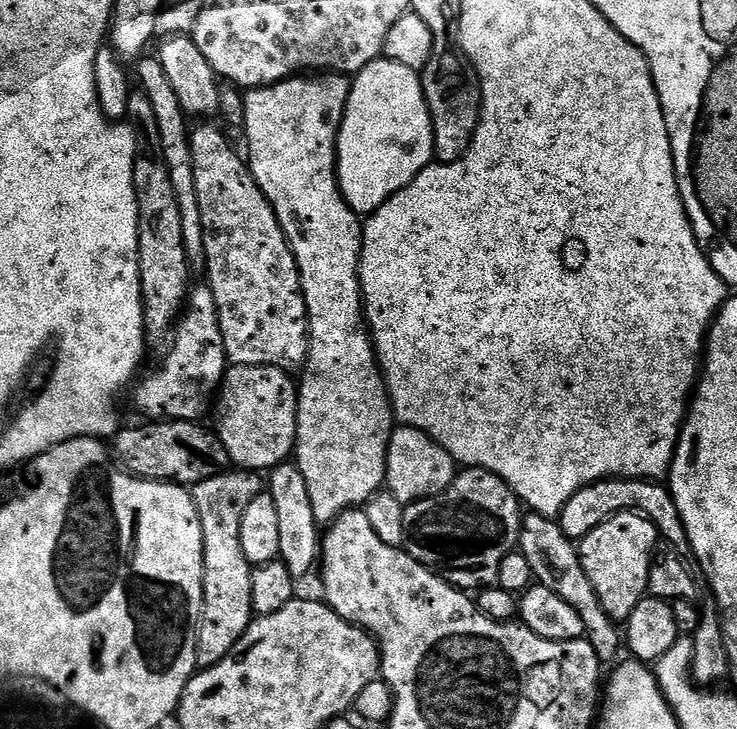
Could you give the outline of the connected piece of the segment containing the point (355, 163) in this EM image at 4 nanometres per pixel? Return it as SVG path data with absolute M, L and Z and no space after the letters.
M381 58L370 62L363 70L355 73L354 79L351 81L348 89L348 101L344 107L344 117L340 123L340 133L336 135L336 181L340 184L340 192L344 195L344 201L350 205L353 212L357 214L371 214L376 212L392 197L398 194L398 190L402 190L410 182L414 182L414 178L418 178L418 174L422 169L427 168L434 160L434 130L432 129L432 119L430 118L430 110L428 103L424 97L424 86L421 77L414 70L406 70L406 66L398 66L398 62Z

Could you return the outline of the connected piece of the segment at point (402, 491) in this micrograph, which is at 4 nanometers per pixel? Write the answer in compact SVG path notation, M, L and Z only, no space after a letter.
M400 426L393 431L388 443L384 478L386 491L394 494L398 502L407 506L413 504L415 500L425 500L442 494L454 482L457 471L458 465L454 457L422 430Z

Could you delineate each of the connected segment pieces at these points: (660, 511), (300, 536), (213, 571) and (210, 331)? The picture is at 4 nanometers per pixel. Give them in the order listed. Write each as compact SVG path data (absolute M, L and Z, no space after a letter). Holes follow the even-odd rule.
M609 478L586 485L578 490L566 502L560 512L558 523L564 533L574 542L579 542L583 536L590 534L602 522L606 522L619 512L638 512L648 517L656 524L656 531L661 537L669 540L671 547L676 550L690 549L690 538L686 534L686 526L678 514L678 506L674 502L671 491L663 483L639 478Z
M296 463L277 465L267 473L266 480L267 495L274 498L278 514L279 559L283 560L286 570L290 570L290 574L297 580L309 575L315 569L312 568L315 564L317 567L318 557L322 552L322 528L316 523L314 506L310 506L310 490L306 490L306 478L302 478L302 470Z
M241 470L221 471L219 476L206 478L201 484L191 489L192 500L198 510L198 518L202 522L202 542L204 543L204 601L200 611L200 629L198 630L198 646L196 647L196 663L201 669L213 668L246 634L254 619L252 599L250 598L250 578L254 565L242 552L242 514L250 507L250 502L262 494L262 480L255 471Z
M193 287L171 329L172 345L164 352L156 372L152 372L132 392L138 411L152 422L165 420L203 421L217 399L224 373L230 367L222 326L212 289ZM209 407L209 410L208 410Z

